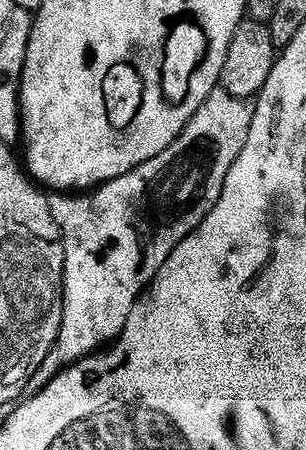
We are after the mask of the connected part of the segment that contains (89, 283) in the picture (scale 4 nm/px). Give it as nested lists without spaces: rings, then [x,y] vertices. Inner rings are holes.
[[[221,88],[214,90],[200,112],[192,116],[180,137],[160,155],[89,192],[58,192],[53,195],[50,211],[62,231],[66,257],[62,323],[60,336],[56,336],[56,344],[52,344],[52,352],[48,352],[44,364],[40,364],[34,373],[34,382],[39,387],[48,385],[61,370],[99,353],[122,335],[124,324],[128,324],[128,316],[132,316],[132,308],[141,298],[142,291],[153,282],[160,268],[164,268],[168,256],[172,256],[174,249],[204,221],[210,209],[220,200],[228,172],[248,142],[254,108],[253,101],[232,96]],[[81,206],[86,206],[86,214],[78,210]]]

